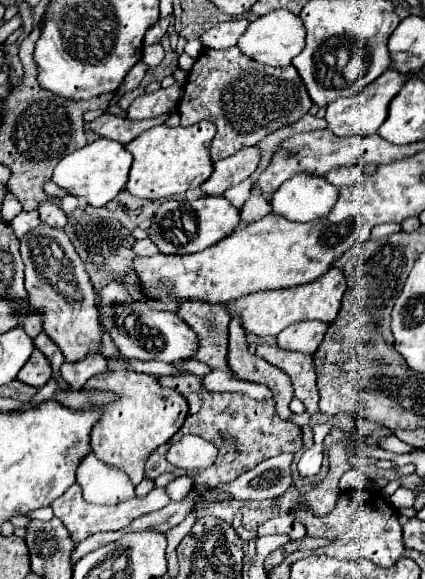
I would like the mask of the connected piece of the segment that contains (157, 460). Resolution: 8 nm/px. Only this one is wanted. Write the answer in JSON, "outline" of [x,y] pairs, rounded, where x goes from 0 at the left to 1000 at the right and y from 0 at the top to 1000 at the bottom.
{"outline":[[[402,765],[386,767],[372,772],[372,779],[362,779],[353,789],[348,789],[348,796],[344,796],[344,813],[339,813],[339,824],[344,827],[367,827],[372,820],[381,820],[381,817],[409,817],[414,824],[424,824],[424,820],[433,820],[438,813],[428,813],[428,810],[419,810],[419,807],[405,807],[395,796],[391,796],[391,782],[400,774]]]}

